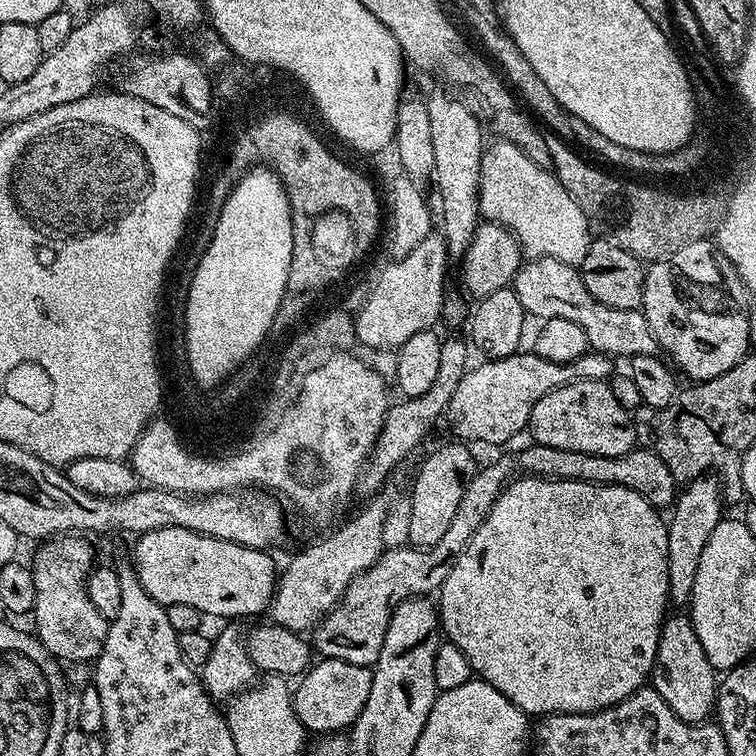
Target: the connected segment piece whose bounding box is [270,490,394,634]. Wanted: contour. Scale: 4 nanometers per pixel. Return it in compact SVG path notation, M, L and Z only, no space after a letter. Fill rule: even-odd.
M388 490L375 493L369 499L372 501L353 520L346 521L341 528L333 527L329 536L302 549L289 562L288 569L279 573L276 593L272 596L271 623L281 624L282 627L301 634L315 629L325 614L335 608L344 596L348 583L374 566L376 559L386 551L382 542L382 524L386 522L386 514L393 499L393 493L388 493Z

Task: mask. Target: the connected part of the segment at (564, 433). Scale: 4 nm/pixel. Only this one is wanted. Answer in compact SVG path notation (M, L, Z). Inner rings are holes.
M575 380L542 398L528 419L531 439L558 450L578 450L582 454L621 456L636 444L636 428L630 412L623 408L603 380Z

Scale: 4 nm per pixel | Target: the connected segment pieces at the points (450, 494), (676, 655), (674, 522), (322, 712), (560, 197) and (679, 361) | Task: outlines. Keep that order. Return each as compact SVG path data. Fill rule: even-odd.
M451 442L436 448L420 464L416 472L416 481L410 491L410 538L408 544L414 548L433 548L442 542L442 534L450 530L450 522L454 522L454 514L458 514L458 502L462 502L462 494L466 494L468 481L477 471L478 464L472 461L472 452L467 443Z
M669 615L661 626L650 684L682 722L703 724L713 715L718 672L710 666L710 658L706 658L706 650L702 650L702 642L698 642L698 634L687 615Z
M701 478L690 484L683 485L671 505L666 523L668 525L668 598L673 605L687 605L692 598L694 578L698 578L698 562L702 558L702 549L714 534L714 526L718 526L722 519L720 513L722 492L711 479Z
M320 658L299 677L292 694L292 705L309 733L340 734L351 729L370 698L373 669L341 660Z
M496 142L487 149L480 171L480 215L485 221L509 228L528 260L552 256L558 262L579 266L594 239L582 206L570 198L556 175L547 168L539 168L513 144Z
M705 238L682 246L682 250L678 250L673 256L647 265L644 274L642 311L657 345L662 352L664 348L663 355L677 369L680 367L689 376L689 381L703 382L726 374L726 370L730 370L749 355L748 296L749 289L744 287L742 278L730 262L730 258L726 258L723 250L717 248L711 239Z

